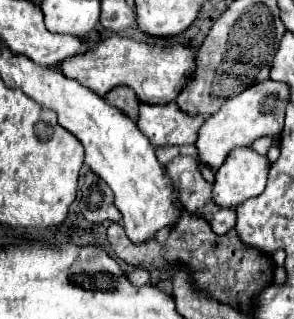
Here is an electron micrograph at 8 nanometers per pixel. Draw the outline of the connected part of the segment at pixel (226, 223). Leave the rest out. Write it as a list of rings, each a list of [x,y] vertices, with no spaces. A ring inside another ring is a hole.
[[[178,155],[166,163],[166,173],[178,189],[178,199],[184,209],[194,215],[202,215],[216,235],[224,235],[236,223],[234,209],[220,209],[210,197],[210,183],[200,175],[198,161],[194,157]]]

